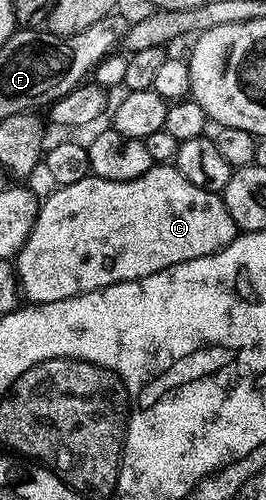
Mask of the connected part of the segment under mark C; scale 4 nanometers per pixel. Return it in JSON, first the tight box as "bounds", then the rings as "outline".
{"bounds":[16,164,240,305],"outline":[[[153,164],[143,177],[131,181],[109,181],[91,175],[80,179],[80,183],[60,185],[53,191],[47,201],[39,204],[34,226],[16,254],[17,284],[27,297],[25,300],[36,305],[56,303],[121,281],[145,279],[176,263],[212,255],[240,233],[225,200],[219,194],[196,187],[196,183],[188,183],[173,164]]]}

